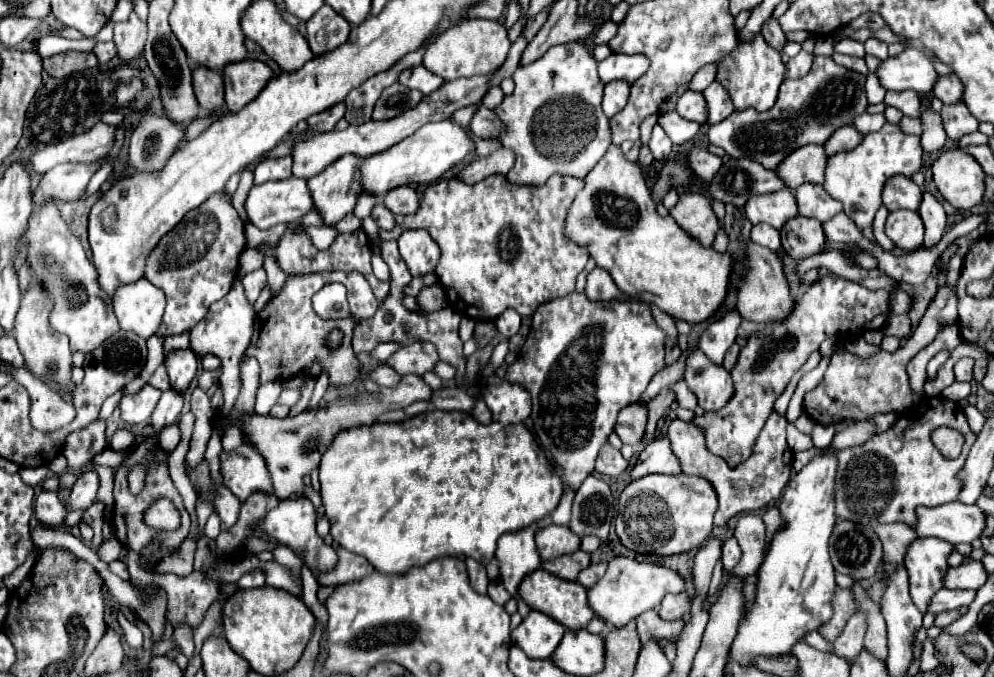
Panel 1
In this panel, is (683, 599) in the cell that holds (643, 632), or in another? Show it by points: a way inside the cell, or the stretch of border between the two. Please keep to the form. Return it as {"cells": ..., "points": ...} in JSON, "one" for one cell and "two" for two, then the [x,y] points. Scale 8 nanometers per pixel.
{"cells":"two","points":[[656,610],[657,615],[662,620],[673,622],[680,621],[682,619]]}

